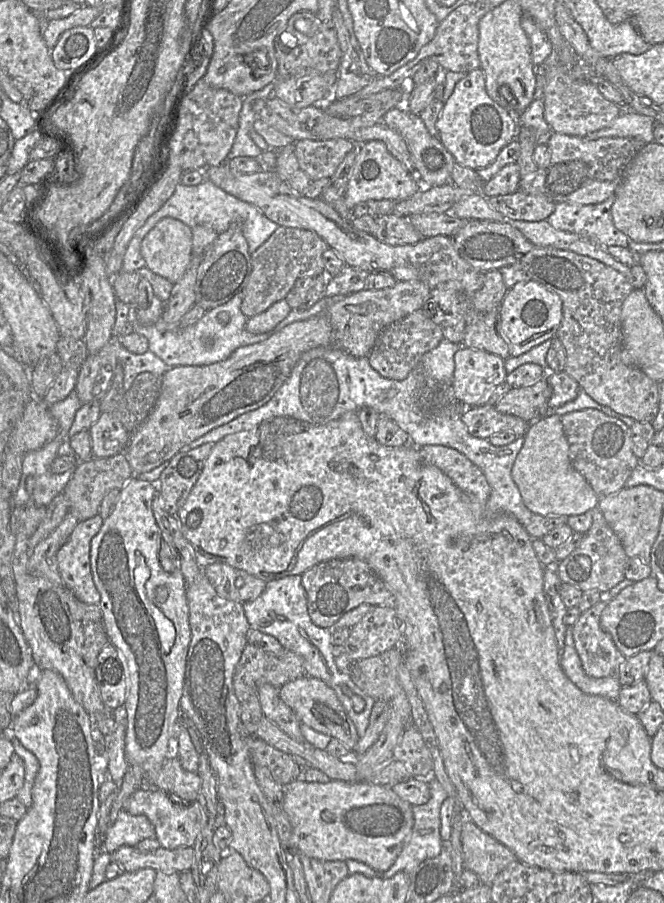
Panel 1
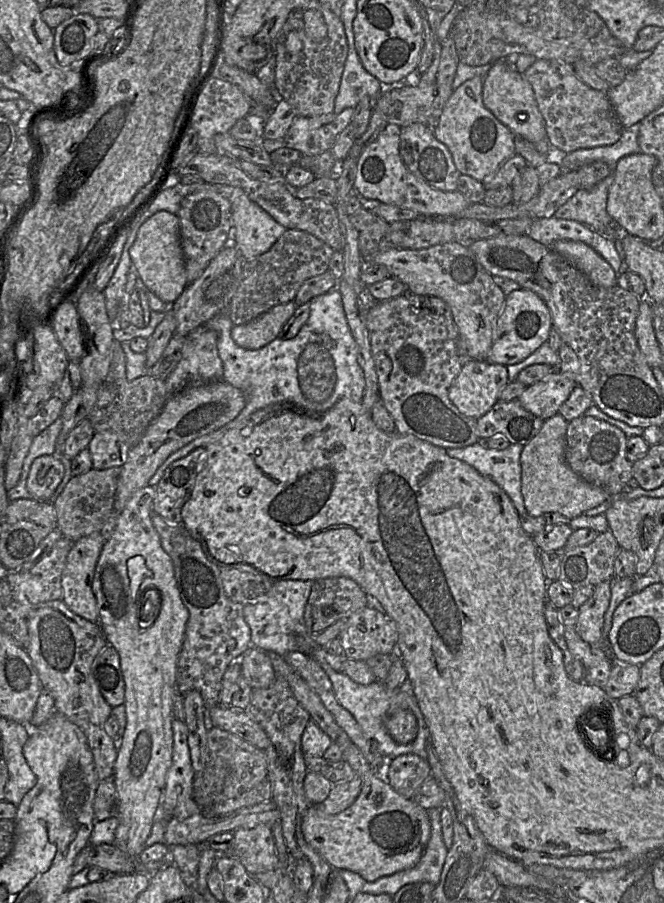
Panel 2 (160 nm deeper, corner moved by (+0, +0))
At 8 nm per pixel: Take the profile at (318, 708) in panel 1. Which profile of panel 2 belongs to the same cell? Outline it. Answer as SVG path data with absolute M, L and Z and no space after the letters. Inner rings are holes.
M352 742L343 747L342 756L355 775L362 780L360 793L347 809L335 815L327 815L317 805L311 804L302 820L302 833L306 842L334 870L350 870L369 882L375 882L381 877L414 867L419 862L430 837L431 825L427 810L419 806L413 799L406 799L397 793L386 778L366 761Z

